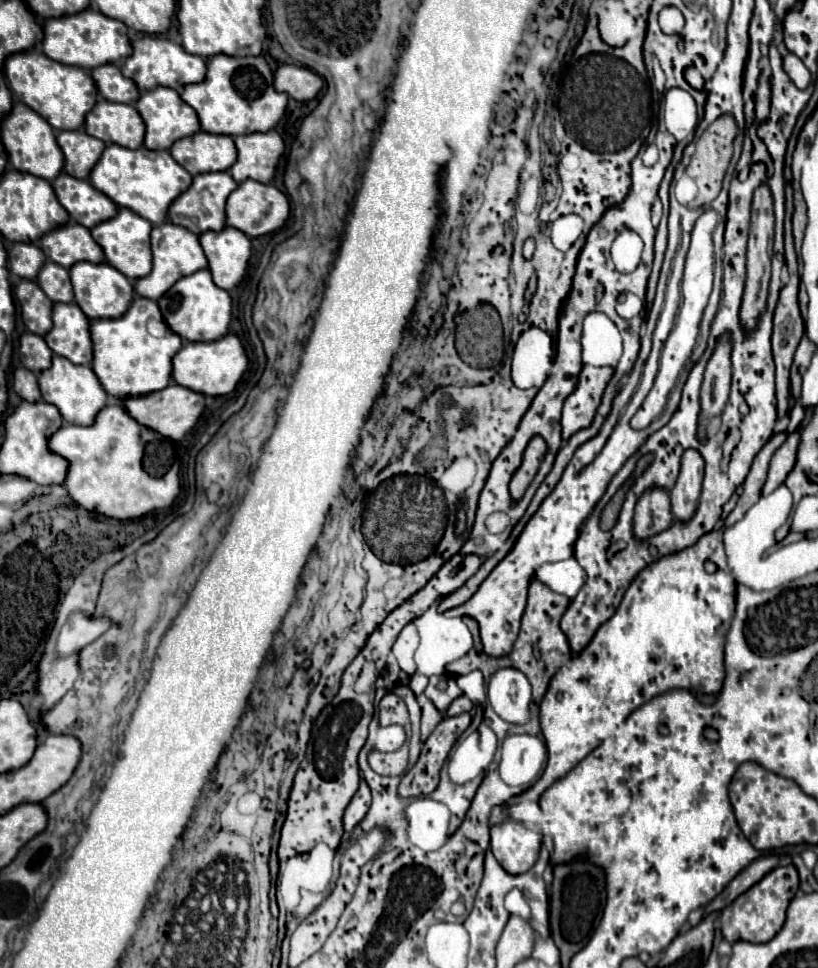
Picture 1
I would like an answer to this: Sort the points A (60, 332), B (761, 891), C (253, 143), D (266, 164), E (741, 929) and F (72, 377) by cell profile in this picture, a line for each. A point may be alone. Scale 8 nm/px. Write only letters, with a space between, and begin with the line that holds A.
A
B E
C D
F

